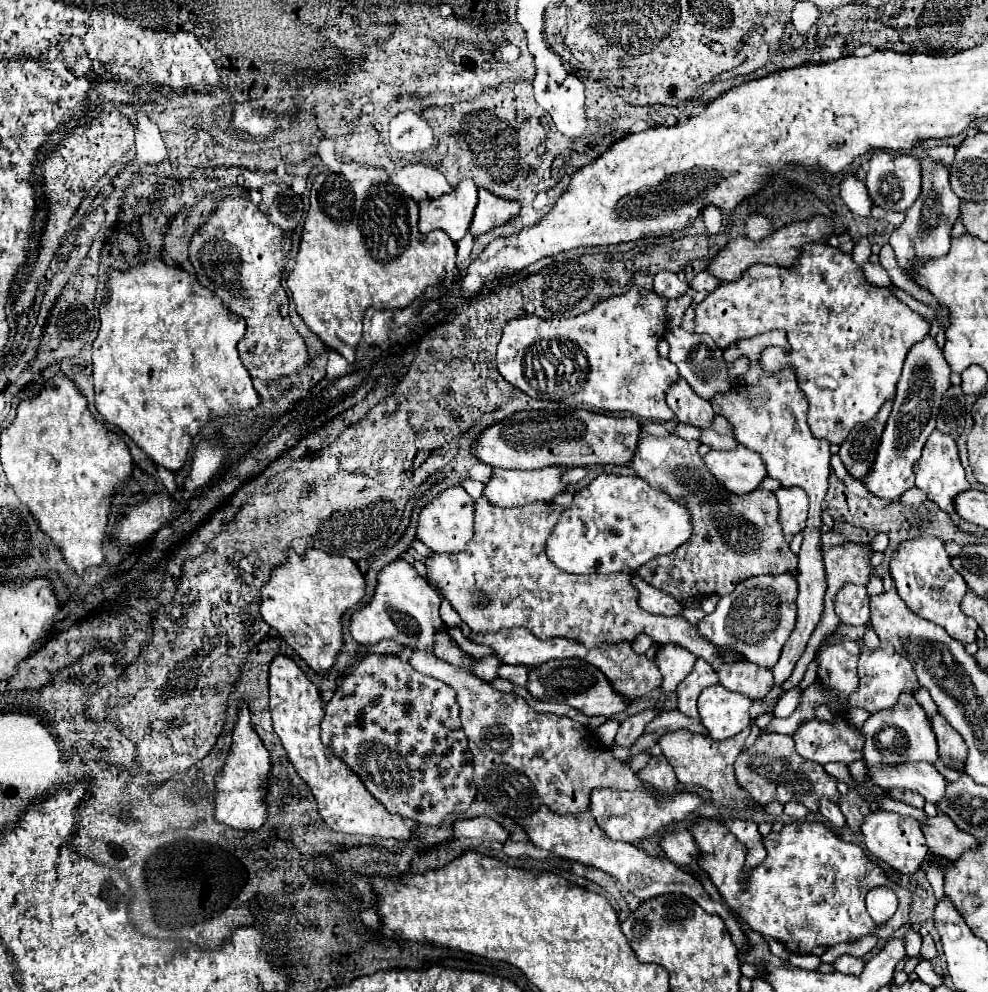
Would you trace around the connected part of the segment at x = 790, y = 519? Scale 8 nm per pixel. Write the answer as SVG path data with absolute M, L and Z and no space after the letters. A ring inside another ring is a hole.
M779 488L775 492L779 500L779 522L783 526L783 534L797 534L805 528L807 522L807 494L801 488Z

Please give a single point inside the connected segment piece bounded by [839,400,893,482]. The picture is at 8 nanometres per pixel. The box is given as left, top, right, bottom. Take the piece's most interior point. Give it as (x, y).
(857, 452)

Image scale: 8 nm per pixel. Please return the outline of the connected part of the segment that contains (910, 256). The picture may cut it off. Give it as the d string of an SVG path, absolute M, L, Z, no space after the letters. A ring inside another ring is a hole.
M923 158L921 168L923 168L923 190L921 190L917 202L905 212L905 222L899 228L895 228L889 238L889 244L895 250L897 264L909 280L913 280L911 266L915 266L915 268L923 266L925 262L929 262L933 258L941 258L949 252L951 228L953 228L955 220L959 218L959 204L961 204L961 200L951 190L949 170L945 166L939 166L933 160Z

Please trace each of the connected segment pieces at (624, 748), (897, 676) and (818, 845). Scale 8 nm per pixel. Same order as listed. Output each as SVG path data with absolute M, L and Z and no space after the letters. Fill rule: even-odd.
M647 708L647 710L641 710L633 716L627 716L621 726L619 726L619 732L615 736L615 758L617 760L627 760L629 758L629 746L645 732L645 726L657 718L657 714L661 714L659 708Z
M857 640L857 646L861 650L859 666L857 666L859 688L853 694L849 694L849 698L843 704L845 708L863 708L869 714L875 714L879 710L893 708L903 692L915 694L919 690L917 676L913 674L913 664L903 654L897 654L897 650L889 646L889 642L881 642L879 648L869 648L863 640Z
M699 820L693 826L691 834L699 846L699 852L701 852L699 868L711 876L723 902L739 918L743 918L751 930L759 932L765 940L777 938L793 954L809 954L817 946L831 948L835 944L855 942L865 936L877 936L879 940L891 940L893 934L901 926L905 926L905 922L909 920L911 892L901 888L899 884L891 882L885 876L883 868L865 856L861 846L837 838L823 822L807 822L807 820L805 822L791 822L791 824L785 824L779 834L775 834L775 832L767 834L763 838L763 842L767 846L767 858L749 872L745 890L741 888L741 878L745 874L745 870L743 870L745 868L745 846L731 832L727 832L727 828L723 824L713 822L713 820ZM875 886L893 888L893 892L899 898L897 912L885 924L875 924L873 918L865 910L865 896Z

